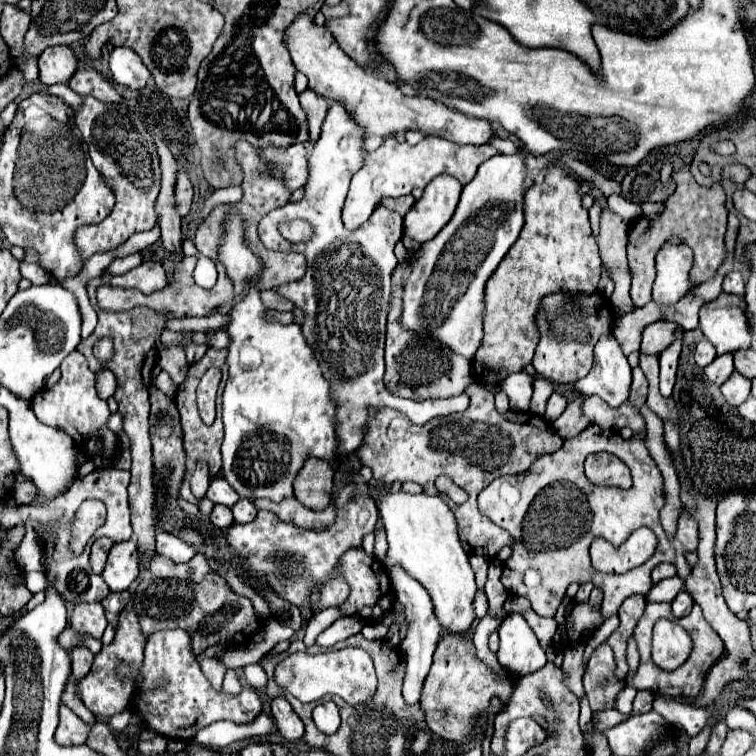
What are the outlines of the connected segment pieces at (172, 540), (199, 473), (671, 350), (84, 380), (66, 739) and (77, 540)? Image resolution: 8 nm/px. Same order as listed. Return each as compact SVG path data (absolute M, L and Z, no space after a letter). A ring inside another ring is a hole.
M158 531L156 535L156 549L164 557L172 559L174 563L188 563L196 555L194 547L190 547L179 537L174 537L174 535L164 531Z
M196 463L196 465L194 465L194 471L192 471L192 477L190 477L190 489L192 489L192 495L198 497L198 499L202 499L202 497L206 495L208 483L210 483L208 465L206 465L206 463Z
M678 329L678 339L660 353L660 393L664 397L672 395L678 357L680 357L680 345L682 345L682 329Z
M72 351L72 355L64 359L60 371L60 381L52 389L44 389L32 399L32 411L42 423L66 431L82 451L96 455L100 451L100 443L116 443L116 435L106 427L106 421L110 417L108 405L98 397L94 387L96 373L88 369L84 355L78 351Z
M60 705L60 723L54 735L58 745L82 745L90 733L90 725L74 715L66 705Z
M84 501L80 509L74 515L72 523L72 537L70 537L70 549L74 555L80 555L88 539L94 535L94 531L104 523L104 505L100 501Z

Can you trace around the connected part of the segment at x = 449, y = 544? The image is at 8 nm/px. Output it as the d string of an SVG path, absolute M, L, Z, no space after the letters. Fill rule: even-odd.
M386 487L376 489L380 517L390 545L384 565L390 569L392 565L400 563L408 571L408 575L412 575L428 591L438 623L448 633L466 633L472 621L476 619L472 607L476 595L476 581L474 571L468 563L468 553L462 549L458 541L456 519L450 507L444 503L440 495L406 495L402 491L390 493Z

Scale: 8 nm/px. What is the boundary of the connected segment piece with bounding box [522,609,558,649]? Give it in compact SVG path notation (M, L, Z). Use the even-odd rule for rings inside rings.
M532 609L524 611L522 617L526 619L526 623L528 623L528 625L532 627L532 631L536 633L540 645L542 645L544 649L548 649L548 647L552 645L552 635L556 633L558 623L556 623L554 619L532 619Z

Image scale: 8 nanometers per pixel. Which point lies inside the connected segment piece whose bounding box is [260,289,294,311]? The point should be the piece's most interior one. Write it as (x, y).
(272, 301)

